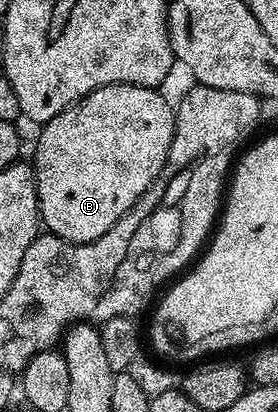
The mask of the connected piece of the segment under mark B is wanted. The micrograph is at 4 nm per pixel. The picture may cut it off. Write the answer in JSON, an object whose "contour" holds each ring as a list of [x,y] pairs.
{"contour":[[[109,84],[103,88],[97,88],[95,92],[89,92],[87,96],[83,96],[81,100],[77,100],[60,114],[56,114],[56,118],[52,118],[47,124],[41,125],[39,132],[42,133],[39,134],[38,145],[34,148],[32,167],[36,190],[38,191],[38,215],[41,223],[45,227],[46,224],[50,227],[47,229],[53,235],[60,237],[62,240],[67,240],[69,244],[87,244],[92,242],[107,232],[150,189],[154,179],[160,174],[162,167],[166,165],[170,143],[174,137],[176,112],[172,104],[169,104],[160,93],[161,91],[153,88],[141,88],[135,84]]]}

